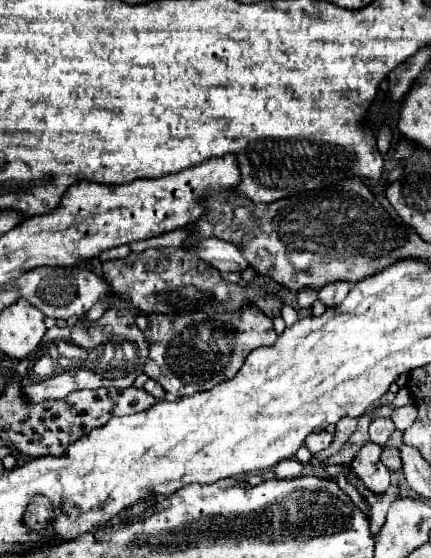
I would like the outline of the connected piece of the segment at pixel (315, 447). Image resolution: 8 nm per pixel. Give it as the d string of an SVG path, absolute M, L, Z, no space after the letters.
M321 431L321 433L311 433L311 437L307 437L305 441L305 447L311 451L311 453L319 453L323 449L327 449L333 441L333 435L327 433L327 431Z

